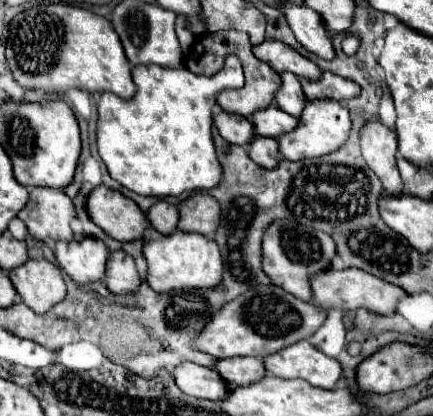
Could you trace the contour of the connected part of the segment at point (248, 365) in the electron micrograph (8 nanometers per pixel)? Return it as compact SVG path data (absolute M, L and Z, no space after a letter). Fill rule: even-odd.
M226 358L216 362L214 370L234 386L250 386L266 376L266 368L260 358Z

